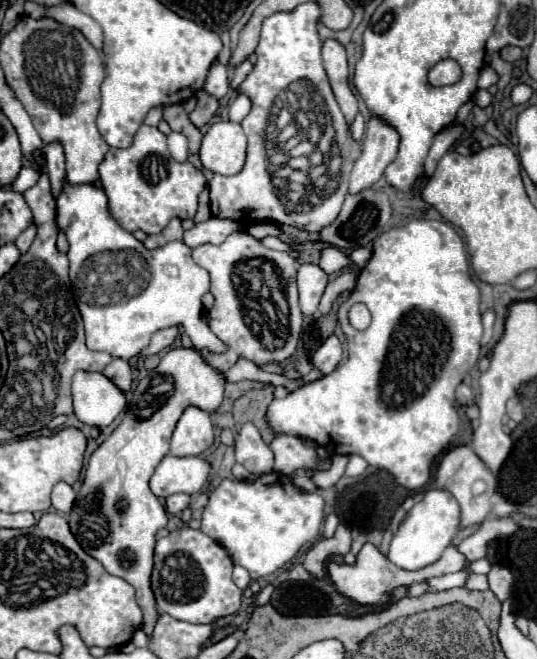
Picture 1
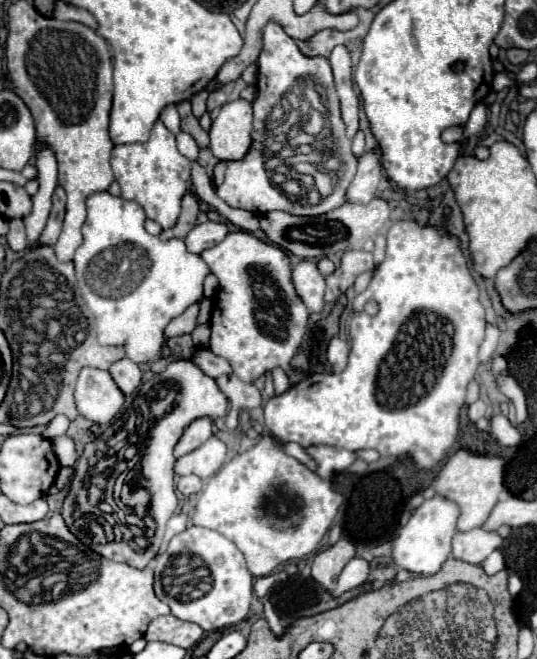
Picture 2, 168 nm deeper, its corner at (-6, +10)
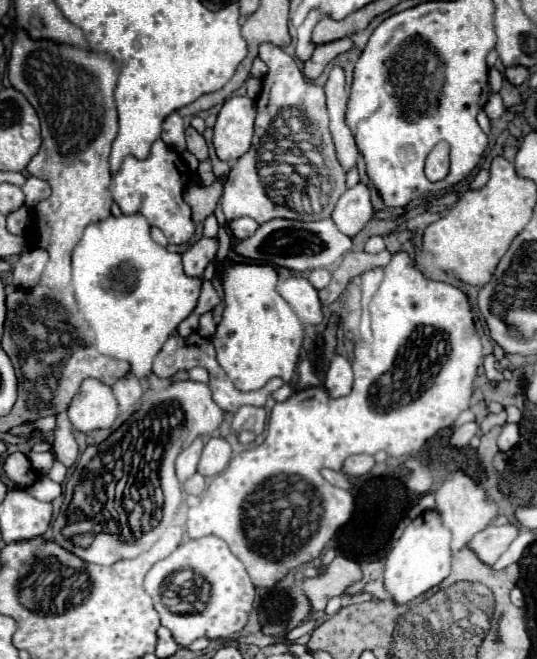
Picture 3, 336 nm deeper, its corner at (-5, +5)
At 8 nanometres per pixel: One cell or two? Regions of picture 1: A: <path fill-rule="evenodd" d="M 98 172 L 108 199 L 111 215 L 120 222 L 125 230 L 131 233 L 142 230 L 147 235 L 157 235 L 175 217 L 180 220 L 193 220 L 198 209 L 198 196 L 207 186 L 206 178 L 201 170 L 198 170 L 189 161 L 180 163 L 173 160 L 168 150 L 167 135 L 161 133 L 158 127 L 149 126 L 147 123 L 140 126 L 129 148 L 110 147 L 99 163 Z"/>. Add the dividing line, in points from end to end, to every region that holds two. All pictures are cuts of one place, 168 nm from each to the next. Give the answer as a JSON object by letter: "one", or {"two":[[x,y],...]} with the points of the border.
{"A":"one"}

